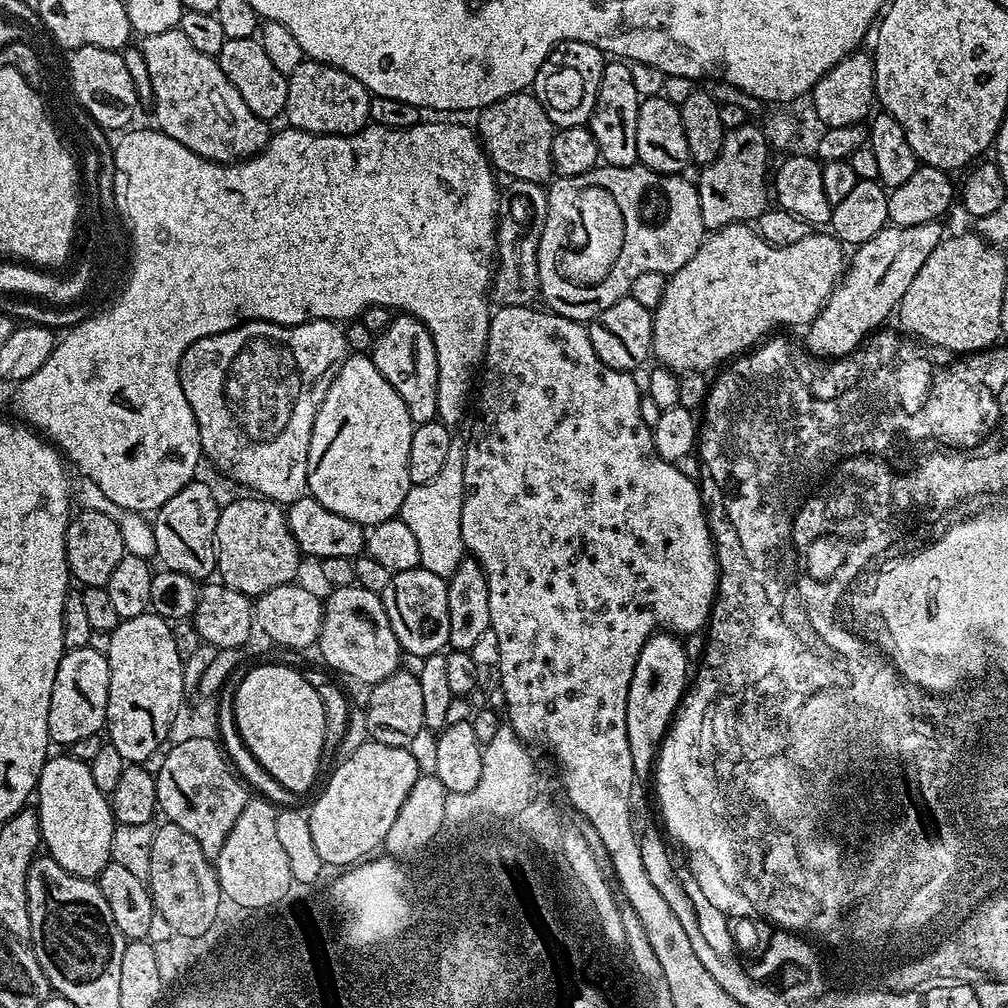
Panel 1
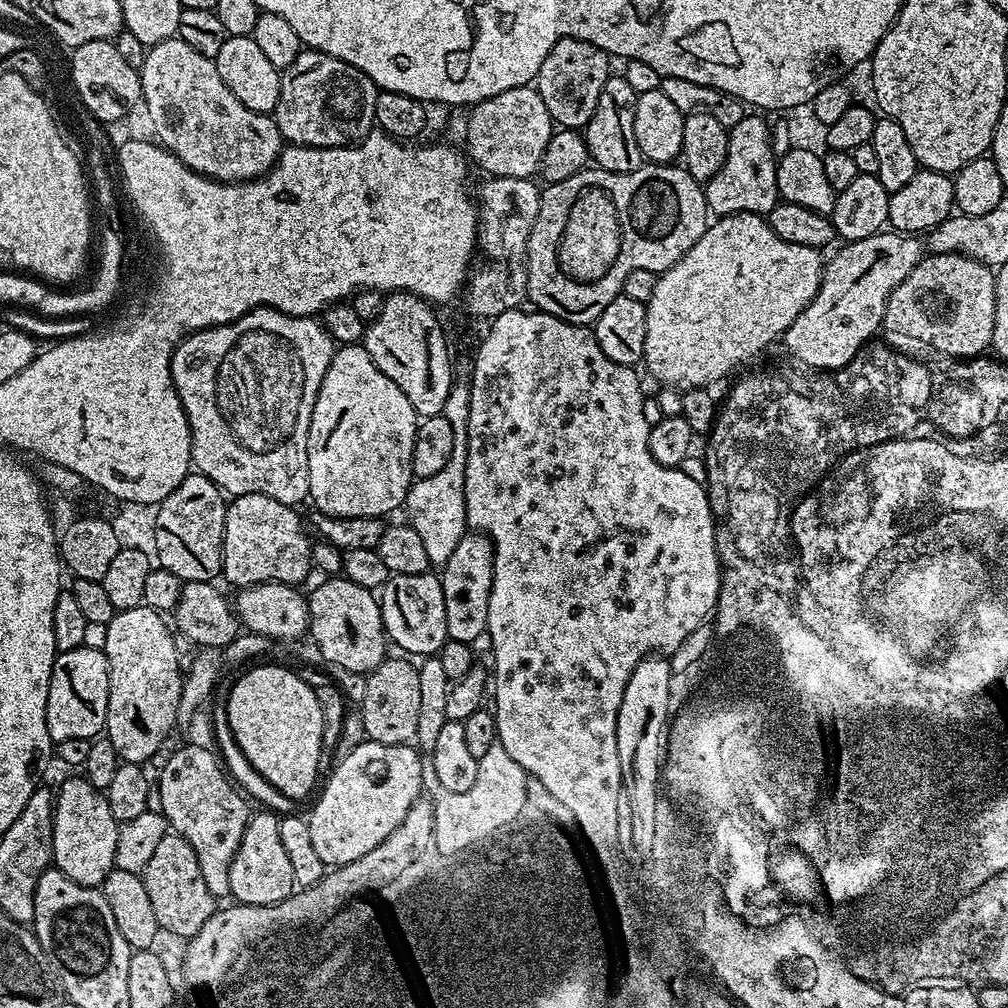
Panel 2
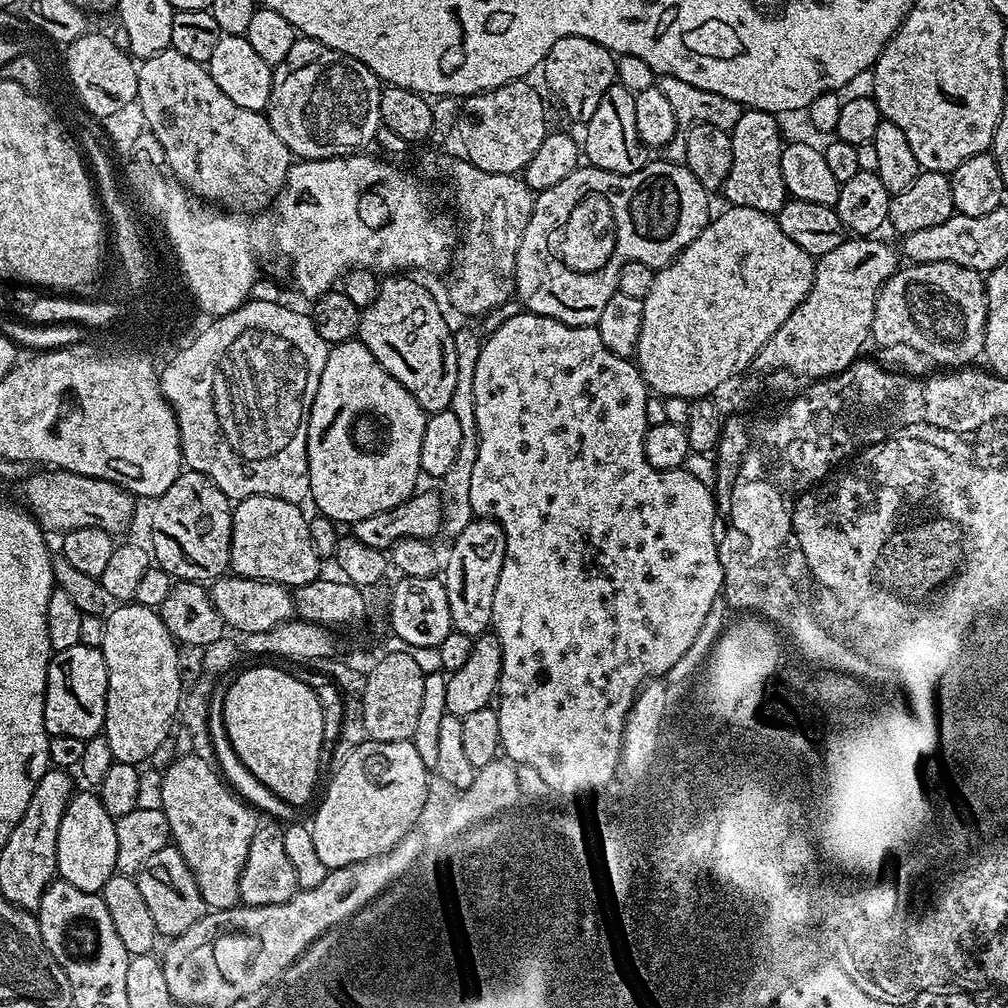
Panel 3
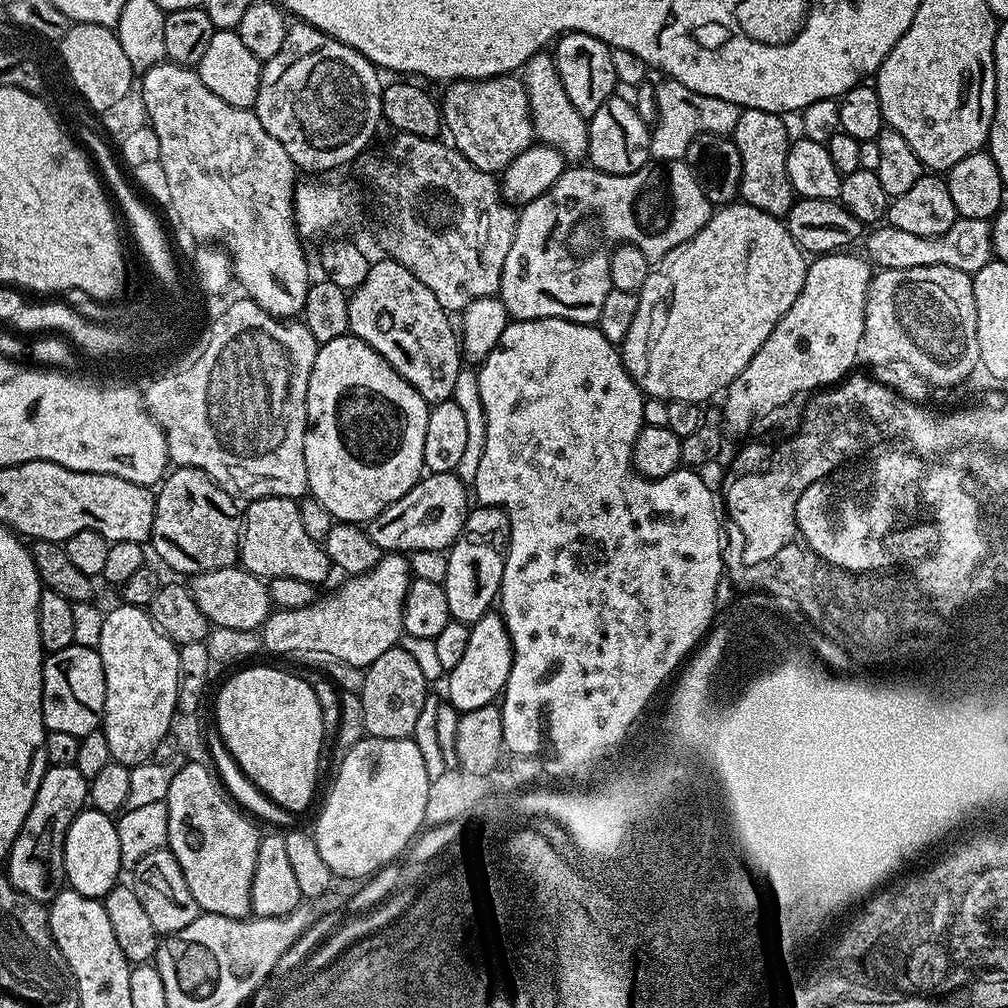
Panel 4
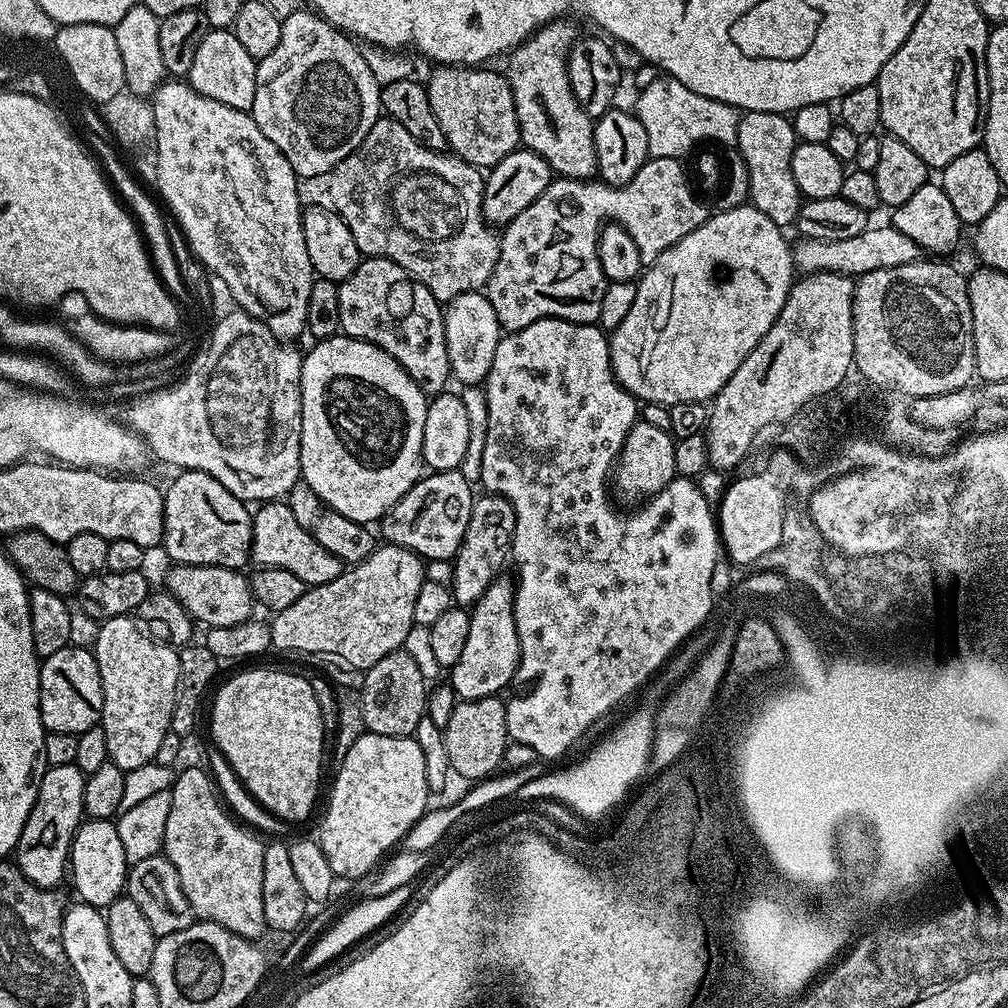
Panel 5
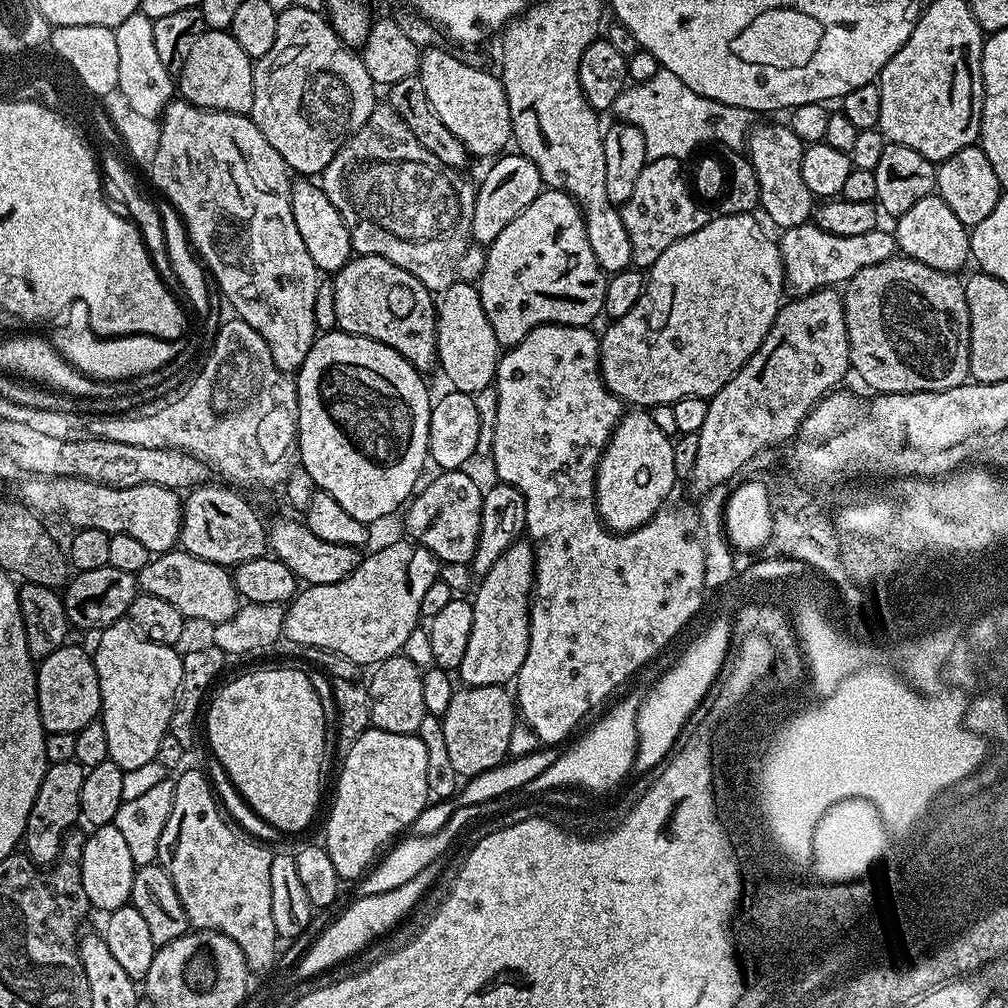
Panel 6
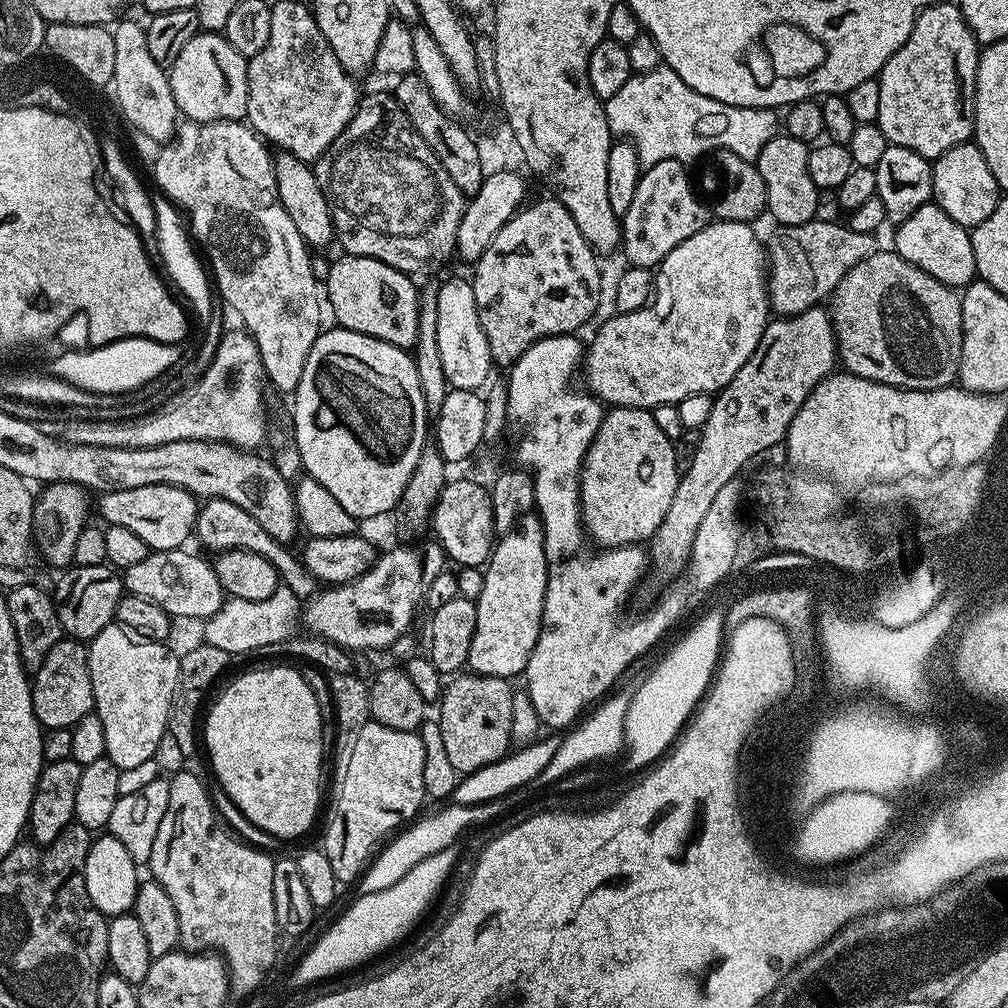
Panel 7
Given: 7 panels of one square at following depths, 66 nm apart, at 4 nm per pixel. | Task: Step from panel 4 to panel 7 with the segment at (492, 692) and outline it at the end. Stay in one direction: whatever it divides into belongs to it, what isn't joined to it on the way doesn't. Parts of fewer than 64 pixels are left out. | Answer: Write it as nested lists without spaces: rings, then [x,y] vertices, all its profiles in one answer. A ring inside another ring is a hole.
[[[535,514],[521,516],[514,527],[503,533],[495,541],[492,555],[488,557],[488,562],[483,565],[482,571],[484,573],[482,594],[475,600],[476,625],[474,638],[470,642],[467,667],[480,676],[516,678],[523,673],[525,666],[530,662],[530,654],[538,642],[546,598],[548,563],[544,549],[544,527],[539,516]]]

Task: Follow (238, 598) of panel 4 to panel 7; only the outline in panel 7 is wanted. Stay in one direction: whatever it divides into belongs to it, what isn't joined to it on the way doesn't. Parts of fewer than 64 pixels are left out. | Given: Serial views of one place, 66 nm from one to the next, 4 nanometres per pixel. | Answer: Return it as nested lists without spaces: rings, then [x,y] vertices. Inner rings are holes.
[[[175,548],[165,552],[149,551],[148,556],[142,558],[142,562],[138,562],[138,566],[123,569],[122,577],[125,593],[129,596],[152,600],[158,606],[162,606],[162,610],[166,610],[169,616],[173,618],[181,616],[184,620],[197,620],[197,622],[209,620],[223,606],[226,593],[218,582],[215,567],[209,561],[207,564],[202,557],[195,556],[194,553],[188,551],[184,548]]]

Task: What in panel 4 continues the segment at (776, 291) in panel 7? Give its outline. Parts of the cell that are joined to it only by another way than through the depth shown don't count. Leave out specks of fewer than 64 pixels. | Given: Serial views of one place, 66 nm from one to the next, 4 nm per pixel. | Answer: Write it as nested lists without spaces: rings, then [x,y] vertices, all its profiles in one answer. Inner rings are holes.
[[[957,218],[954,226],[941,236],[910,234],[891,226],[876,226],[868,236],[866,256],[877,269],[906,270],[914,266],[954,266],[954,270],[974,273],[982,270],[993,259],[992,225],[987,220]]]

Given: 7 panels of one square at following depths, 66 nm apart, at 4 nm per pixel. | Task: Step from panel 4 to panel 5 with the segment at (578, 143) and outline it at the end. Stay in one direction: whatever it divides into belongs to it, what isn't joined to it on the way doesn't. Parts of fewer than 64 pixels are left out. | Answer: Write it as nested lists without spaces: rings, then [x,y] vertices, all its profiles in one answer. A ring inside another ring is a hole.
[[[561,18],[537,28],[535,34],[512,49],[506,75],[514,94],[521,145],[544,159],[557,177],[591,181],[597,175],[594,120],[582,110],[570,86],[568,55],[578,39],[571,22]]]

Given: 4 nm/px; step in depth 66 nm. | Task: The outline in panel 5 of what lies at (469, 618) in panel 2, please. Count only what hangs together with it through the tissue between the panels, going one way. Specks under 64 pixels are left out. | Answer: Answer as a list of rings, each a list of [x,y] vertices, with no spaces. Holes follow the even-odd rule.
[[[480,494],[473,499],[470,510],[470,526],[466,526],[466,538],[458,550],[452,565],[452,599],[457,605],[471,606],[486,594],[490,582],[494,582],[501,575],[500,568],[510,560],[512,539],[516,515],[514,506],[505,496]]]

